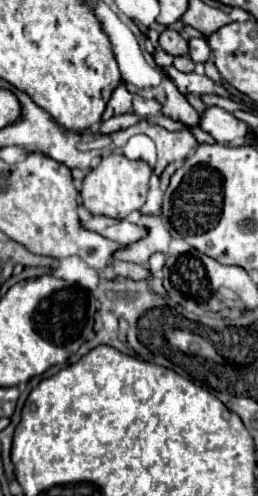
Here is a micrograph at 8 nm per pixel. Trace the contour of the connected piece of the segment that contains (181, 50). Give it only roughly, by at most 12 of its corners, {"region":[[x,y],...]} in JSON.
{"region":[[173,28],[159,36],[161,48],[171,56],[187,56],[187,40]]}

